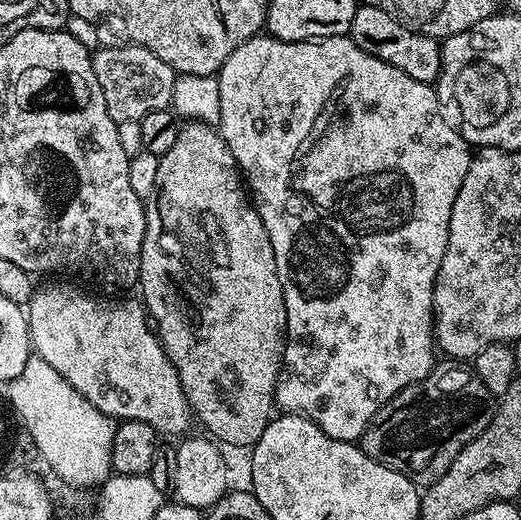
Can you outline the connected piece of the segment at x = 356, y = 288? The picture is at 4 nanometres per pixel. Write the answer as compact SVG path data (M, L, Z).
M258 34L235 49L231 58L223 62L216 78L219 82L219 131L241 169L251 203L267 230L267 238L271 238L275 266L283 286L287 310L285 358L281 361L281 373L277 379L276 407L285 414L307 417L319 426L319 430L323 430L325 436L360 441L370 418L391 397L422 380L435 367L433 287L447 250L455 197L459 195L459 186L463 186L467 166L473 161L471 145L461 137L451 120L449 124L448 118L441 113L443 104L437 99L437 89L433 84L419 82L411 78L411 74L403 74L403 70L359 50L348 34L299 42L276 40L274 36Z

